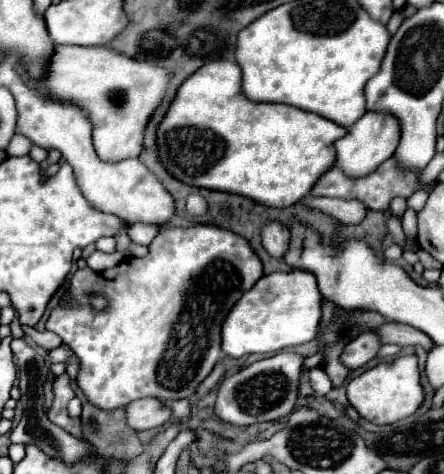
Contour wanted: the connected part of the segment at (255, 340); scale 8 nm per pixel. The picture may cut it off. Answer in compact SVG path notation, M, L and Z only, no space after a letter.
M308 271L270 273L246 291L232 307L222 325L222 351L230 357L250 353L276 353L286 347L302 345L318 335L322 319L322 293L318 291L316 277Z

